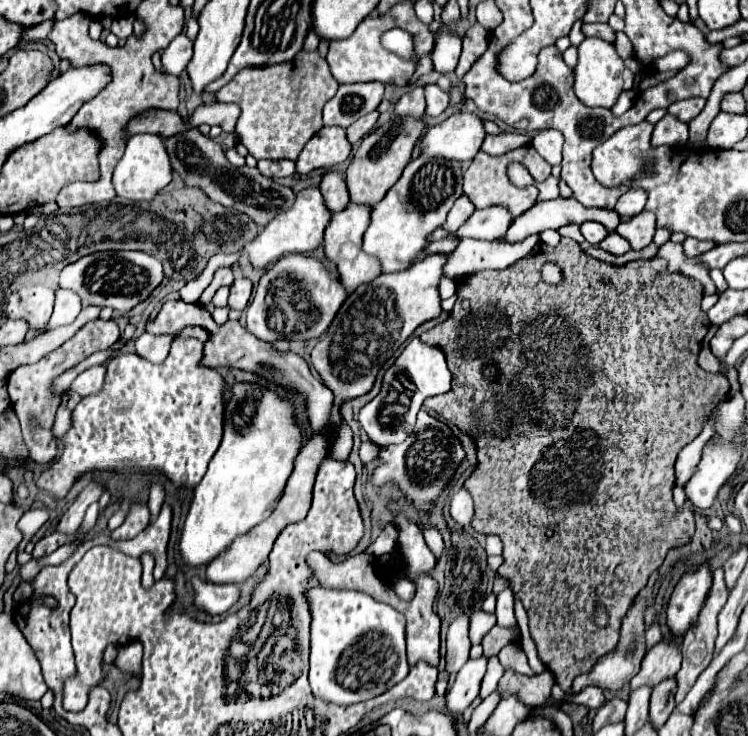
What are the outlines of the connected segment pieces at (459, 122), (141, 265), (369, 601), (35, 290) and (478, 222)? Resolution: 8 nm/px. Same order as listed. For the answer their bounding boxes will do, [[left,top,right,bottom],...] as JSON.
[[421,112,487,162],[59,252,163,314],[307,586,409,706],[7,286,55,330],[455,206,513,240]]

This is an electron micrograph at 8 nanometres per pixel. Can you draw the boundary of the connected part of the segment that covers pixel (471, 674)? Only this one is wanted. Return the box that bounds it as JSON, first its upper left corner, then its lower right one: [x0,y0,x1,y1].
[447,656,487,714]

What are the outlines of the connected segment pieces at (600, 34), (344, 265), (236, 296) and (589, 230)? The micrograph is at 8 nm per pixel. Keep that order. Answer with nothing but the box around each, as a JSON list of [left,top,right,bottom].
[[583,24,615,42],[325,202,381,292],[229,276,251,310],[581,222,609,244]]

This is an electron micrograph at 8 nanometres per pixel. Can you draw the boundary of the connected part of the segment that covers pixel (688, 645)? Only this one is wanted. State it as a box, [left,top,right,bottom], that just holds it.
[675,568,729,704]

